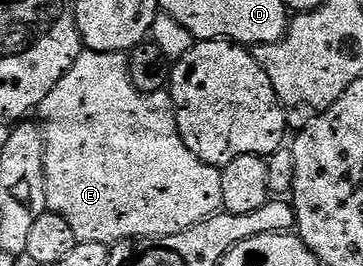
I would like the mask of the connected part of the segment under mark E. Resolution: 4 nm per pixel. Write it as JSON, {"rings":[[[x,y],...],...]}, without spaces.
{"rings":[[[82,51],[75,59],[71,71],[55,83],[51,95],[43,99],[39,107],[41,121],[39,128],[45,140],[45,208],[50,213],[59,215],[71,223],[71,231],[75,231],[78,241],[94,241],[100,245],[114,246],[118,243],[140,239],[142,237],[166,237],[179,235],[179,231],[187,231],[187,227],[195,227],[195,223],[205,221],[214,213],[222,212],[223,183],[221,169],[215,165],[203,163],[183,143],[177,126],[177,113],[173,110],[173,98],[168,92],[141,93],[129,78],[129,58],[123,53],[91,53]]]}

